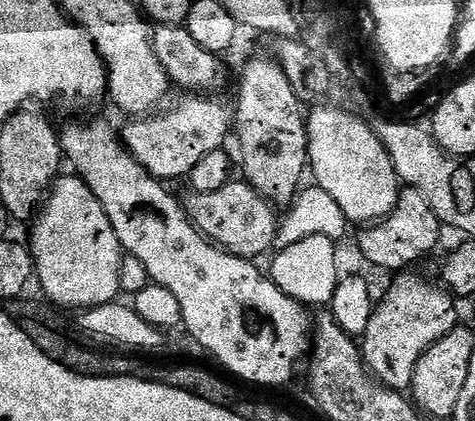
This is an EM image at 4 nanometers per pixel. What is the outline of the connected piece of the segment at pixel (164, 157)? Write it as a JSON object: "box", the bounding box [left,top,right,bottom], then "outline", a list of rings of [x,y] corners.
{"box":[124,93,232,181],"outline":[[[186,93],[159,115],[147,114],[135,118],[124,130],[126,147],[153,177],[163,181],[185,180],[196,164],[207,153],[223,150],[226,134],[232,131],[232,111],[218,97],[207,97],[197,93]]]}

